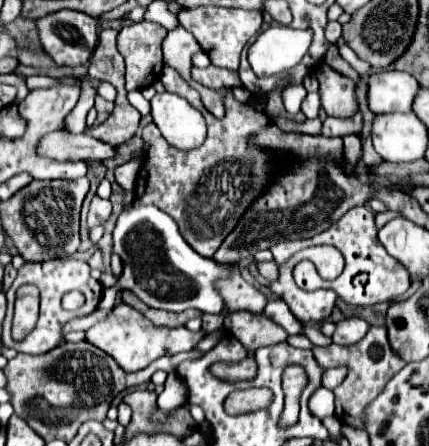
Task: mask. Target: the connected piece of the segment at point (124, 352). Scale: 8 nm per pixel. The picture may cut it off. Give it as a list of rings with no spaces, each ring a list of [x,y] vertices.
[[[117,304],[111,314],[93,324],[87,332],[85,332],[85,340],[97,348],[101,348],[103,352],[107,352],[109,356],[113,356],[117,360],[119,366],[125,368],[125,372],[135,372],[135,370],[143,370],[147,368],[153,360],[161,358],[161,356],[173,356],[177,352],[187,352],[193,350],[193,346],[203,338],[201,332],[191,332],[185,326],[181,328],[159,328],[155,324],[151,324],[141,312],[137,312],[135,308],[127,306],[127,304]]]

